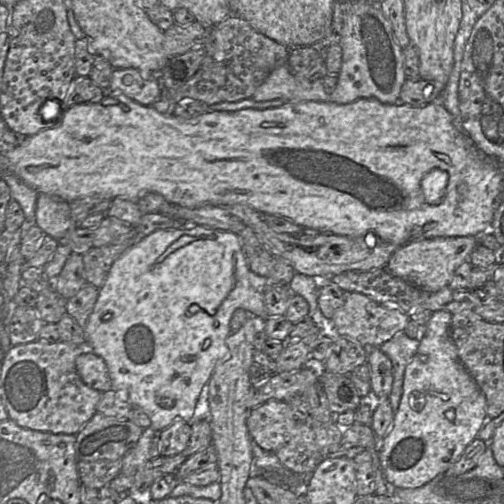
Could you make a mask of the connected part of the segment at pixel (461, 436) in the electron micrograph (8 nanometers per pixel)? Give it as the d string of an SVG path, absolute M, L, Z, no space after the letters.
M447 310L432 313L415 355L404 373L403 394L393 425L382 439L380 464L385 479L396 488L418 488L452 466L465 448L477 437L488 419L486 397L458 358L450 336L452 314Z

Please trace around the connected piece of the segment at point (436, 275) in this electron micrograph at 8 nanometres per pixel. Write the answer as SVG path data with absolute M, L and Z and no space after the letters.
M475 236L436 237L410 241L391 255L386 270L395 277L401 278L409 284L426 292L437 292L447 286L454 271L464 262L469 260L478 238Z

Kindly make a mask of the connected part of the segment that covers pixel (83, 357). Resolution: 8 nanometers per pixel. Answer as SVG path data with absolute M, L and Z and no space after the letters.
M84 346L84 351L76 359L76 369L82 381L90 388L102 393L113 389L107 364L103 358Z

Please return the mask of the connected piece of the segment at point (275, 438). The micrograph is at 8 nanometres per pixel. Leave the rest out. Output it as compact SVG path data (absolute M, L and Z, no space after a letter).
M268 400L249 412L251 438L267 451L276 451L294 435L298 420L286 401Z

